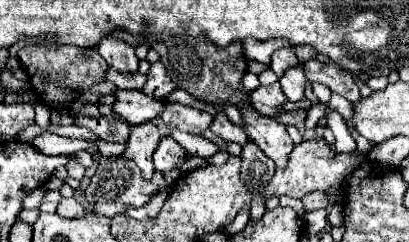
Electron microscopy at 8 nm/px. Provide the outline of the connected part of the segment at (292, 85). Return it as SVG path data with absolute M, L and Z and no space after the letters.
M293 66L293 68L285 70L285 74L279 82L281 82L283 94L287 96L289 102L299 102L305 98L305 86L309 82L305 80L305 70L301 66Z

